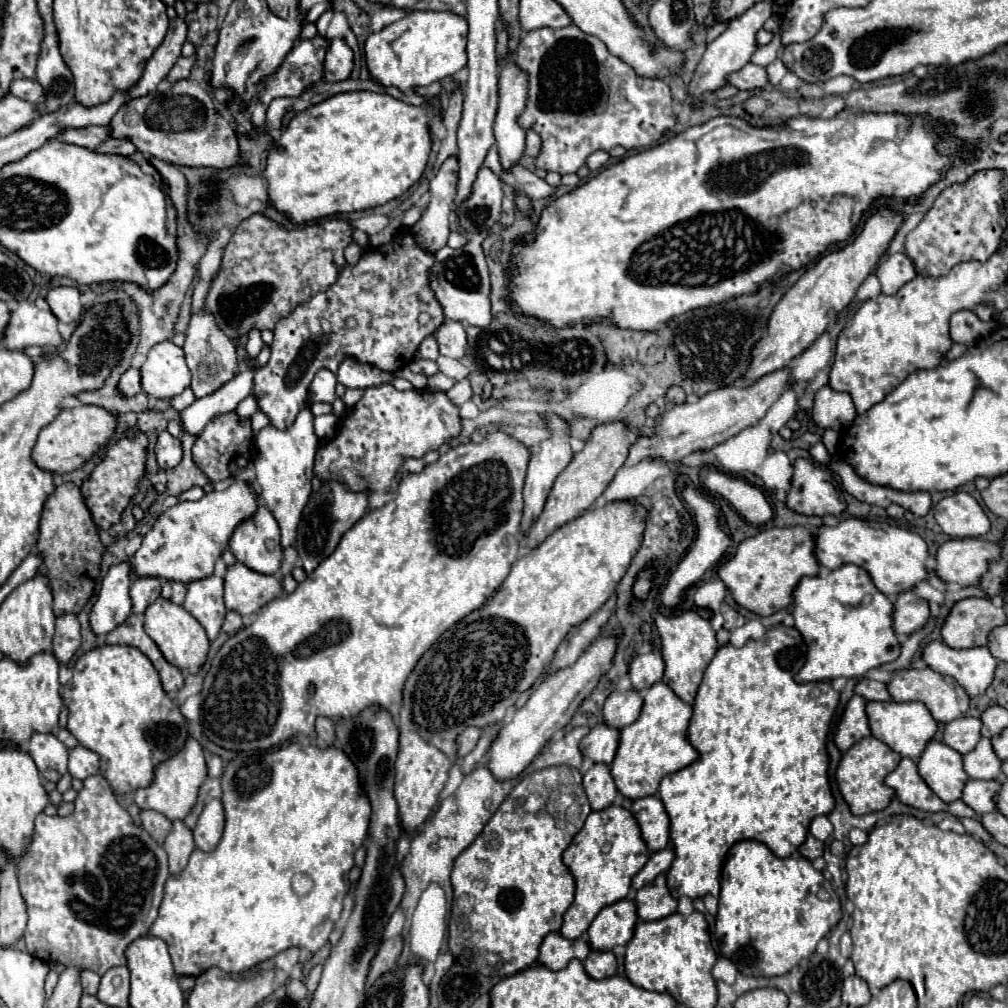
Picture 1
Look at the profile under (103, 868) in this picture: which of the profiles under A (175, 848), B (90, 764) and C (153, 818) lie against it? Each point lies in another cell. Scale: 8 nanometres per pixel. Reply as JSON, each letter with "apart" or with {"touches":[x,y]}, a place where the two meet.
{"A":{"touches":[167,859]},"B":{"touches":[91,775]},"C":{"touches":[150,835]}}

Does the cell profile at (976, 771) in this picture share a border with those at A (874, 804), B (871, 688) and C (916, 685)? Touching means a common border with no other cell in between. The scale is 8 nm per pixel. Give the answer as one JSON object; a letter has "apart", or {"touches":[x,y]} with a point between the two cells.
{"A":"apart","B":"apart","C":"apart"}

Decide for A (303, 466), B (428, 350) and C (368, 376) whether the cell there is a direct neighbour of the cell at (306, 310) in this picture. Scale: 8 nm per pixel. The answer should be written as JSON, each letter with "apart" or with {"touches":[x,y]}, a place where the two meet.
{"A":{"touches":[291,424]},"B":{"touches":[421,342]},"C":{"touches":[363,363]}}

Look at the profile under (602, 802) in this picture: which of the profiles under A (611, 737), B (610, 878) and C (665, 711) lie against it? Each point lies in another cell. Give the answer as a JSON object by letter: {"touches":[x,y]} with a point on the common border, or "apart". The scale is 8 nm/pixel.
{"A":{"touches":[602,763]},"B":{"touches":[603,809]},"C":{"touches":[613,780]}}

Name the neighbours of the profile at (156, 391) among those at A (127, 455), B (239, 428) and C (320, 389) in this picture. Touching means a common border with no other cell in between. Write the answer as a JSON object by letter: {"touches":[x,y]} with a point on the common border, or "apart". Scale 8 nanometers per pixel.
{"A":"apart","B":"apart","C":"apart"}

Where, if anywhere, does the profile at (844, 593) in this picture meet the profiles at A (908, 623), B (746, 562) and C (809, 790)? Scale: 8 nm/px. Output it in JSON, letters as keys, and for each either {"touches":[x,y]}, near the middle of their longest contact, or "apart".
{"A":{"touches":[891,619]},"B":{"touches":[797,583]},"C":{"touches":[805,662]}}

